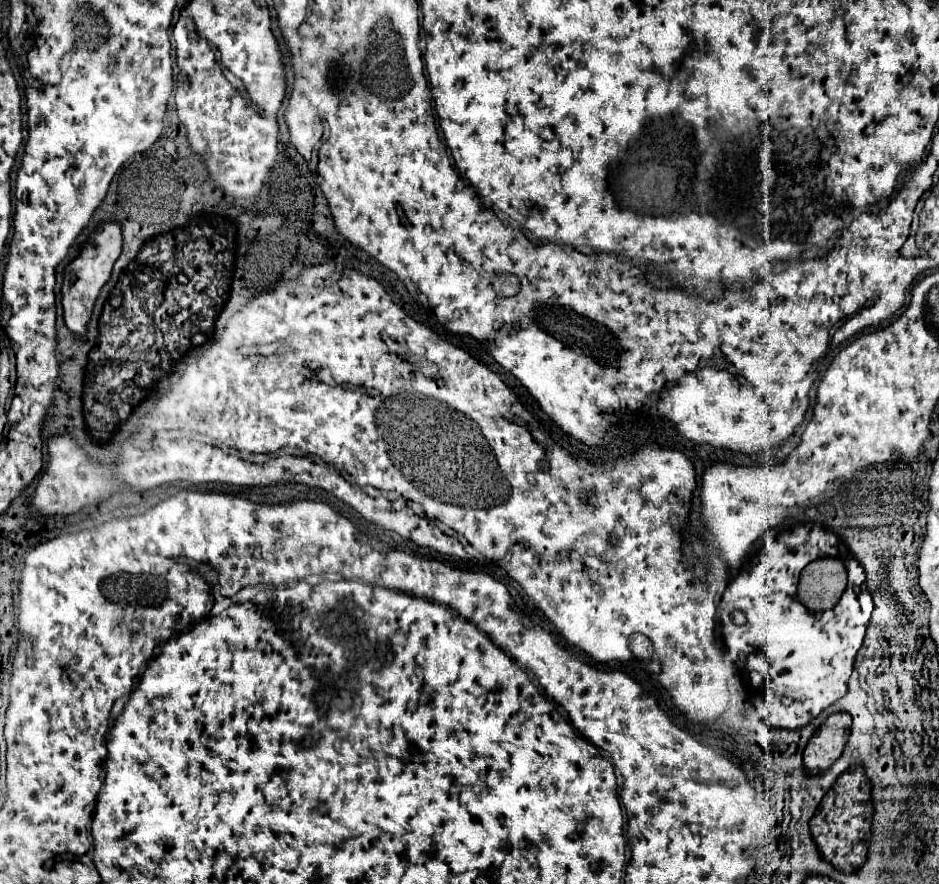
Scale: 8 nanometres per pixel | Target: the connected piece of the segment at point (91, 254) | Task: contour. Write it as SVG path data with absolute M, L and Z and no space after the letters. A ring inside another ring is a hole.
M116 222L102 224L94 236L86 242L82 254L66 268L64 284L62 284L62 306L64 306L64 322L76 336L84 336L88 332L88 318L92 316L92 306L112 274L112 266L118 260L122 250L122 230Z

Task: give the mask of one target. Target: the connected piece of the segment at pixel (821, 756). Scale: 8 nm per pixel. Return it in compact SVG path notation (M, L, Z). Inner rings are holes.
M832 714L818 732L810 738L806 750L804 750L804 768L808 776L816 778L832 766L840 754L844 752L846 738L850 734L852 718L850 714Z

